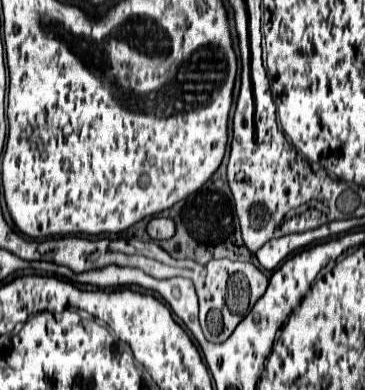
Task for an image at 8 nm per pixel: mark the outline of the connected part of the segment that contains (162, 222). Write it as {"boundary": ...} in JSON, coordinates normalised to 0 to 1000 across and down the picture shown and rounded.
{"boundary":[[[422,556],[405,572],[405,603],[416,613],[466,613],[482,597],[482,572],[460,556]]]}

